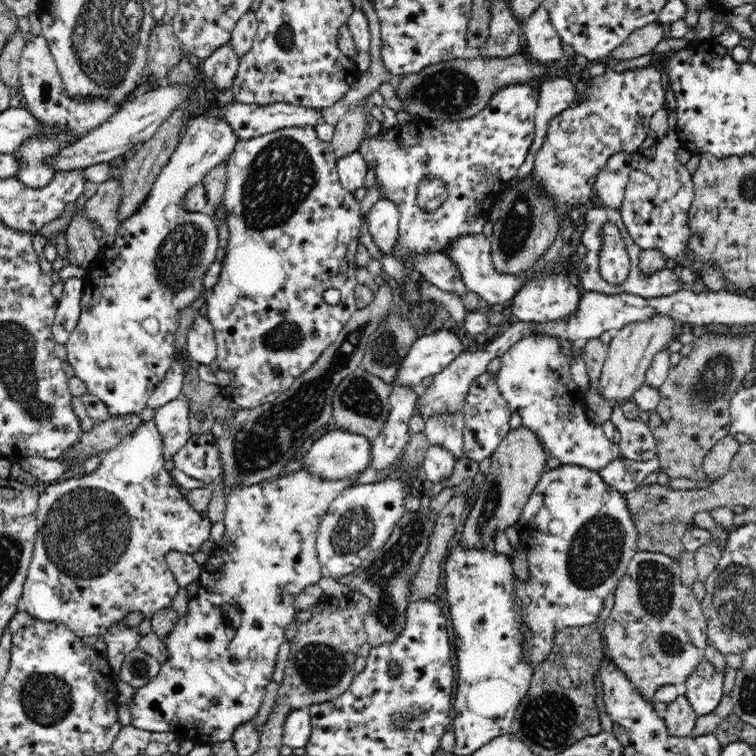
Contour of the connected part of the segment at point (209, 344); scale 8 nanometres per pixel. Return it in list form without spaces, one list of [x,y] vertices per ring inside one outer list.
[[[203,311],[194,318],[194,324],[187,333],[185,351],[188,358],[204,366],[210,366],[218,354],[218,343],[215,339],[214,327]]]

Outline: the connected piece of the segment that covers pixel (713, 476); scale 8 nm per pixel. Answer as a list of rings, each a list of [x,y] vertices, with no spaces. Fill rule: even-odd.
[[[732,434],[726,435],[714,444],[705,454],[701,464],[702,473],[704,473],[706,480],[714,482],[728,473],[739,444]]]

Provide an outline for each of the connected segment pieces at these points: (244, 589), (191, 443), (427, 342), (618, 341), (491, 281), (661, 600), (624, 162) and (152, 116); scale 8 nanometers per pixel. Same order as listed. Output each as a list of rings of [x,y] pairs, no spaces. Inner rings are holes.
[[[303,470],[296,471],[294,474],[284,476],[274,482],[263,481],[259,484],[250,486],[234,486],[227,490],[226,497],[226,516],[224,516],[225,533],[219,542],[219,549],[209,554],[207,562],[201,567],[201,574],[198,584],[200,588],[196,595],[188,599],[186,614],[178,616],[176,626],[170,630],[170,634],[163,638],[166,647],[165,661],[160,663],[158,676],[153,678],[142,688],[136,689],[134,698],[129,701],[132,716],[132,726],[140,730],[150,732],[173,732],[182,741],[191,740],[198,745],[211,744],[231,740],[231,732],[242,722],[252,719],[258,712],[266,688],[273,680],[276,658],[280,645],[286,640],[286,630],[294,623],[296,606],[294,600],[306,586],[316,584],[322,577],[320,564],[317,556],[317,534],[318,526],[328,511],[330,502],[345,488],[352,487],[352,479],[344,480],[318,480],[310,475],[306,475]],[[230,656],[236,656],[235,661],[230,661]]]
[[[212,431],[202,434],[191,432],[186,444],[171,456],[171,460],[185,475],[208,484],[223,474],[218,437]]]
[[[443,329],[416,338],[389,386],[416,390],[424,378],[442,372],[462,352],[462,344],[454,333]]]
[[[664,313],[651,314],[647,319],[626,324],[617,331],[609,343],[608,358],[600,374],[600,391],[610,402],[631,400],[634,392],[646,382],[646,372],[658,351],[668,347],[676,322]]]
[[[484,233],[463,234],[453,238],[442,253],[451,262],[451,265],[455,266],[459,280],[464,282],[467,292],[475,293],[479,298],[493,305],[510,300],[528,282],[514,275],[500,274],[495,269],[491,257],[490,239]]]
[[[638,552],[619,581],[615,590],[615,603],[603,630],[602,637],[606,641],[611,664],[648,702],[655,701],[654,694],[660,686],[686,682],[698,663],[705,658],[708,641],[705,614],[692,587],[684,585],[678,565],[677,560],[664,554]]]
[[[618,152],[606,161],[595,178],[595,202],[620,208],[629,182],[631,158],[630,152]]]
[[[156,86],[150,88],[145,94],[140,95],[132,102],[128,102],[118,114],[114,114],[108,122],[98,128],[94,128],[90,135],[82,138],[72,147],[65,149],[58,157],[50,158],[54,170],[70,170],[97,165],[114,160],[117,156],[134,150],[139,143],[148,141],[154,136],[156,129],[162,121],[179,105],[187,96],[185,86]]]

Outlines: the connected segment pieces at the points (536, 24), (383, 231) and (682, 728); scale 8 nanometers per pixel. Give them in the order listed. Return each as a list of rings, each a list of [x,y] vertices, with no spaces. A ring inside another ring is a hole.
[[[544,3],[530,14],[530,18],[526,18],[521,26],[521,32],[528,42],[527,51],[522,53],[535,62],[556,62],[564,59],[563,41],[552,25]]]
[[[382,196],[367,214],[369,231],[377,246],[391,252],[399,236],[400,208],[396,202]]]
[[[682,695],[676,698],[676,702],[667,706],[663,721],[670,736],[684,738],[692,736],[697,717],[685,695]]]

